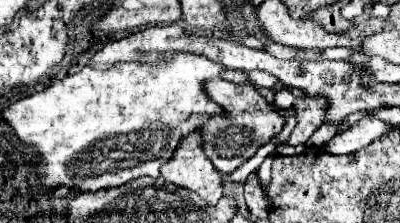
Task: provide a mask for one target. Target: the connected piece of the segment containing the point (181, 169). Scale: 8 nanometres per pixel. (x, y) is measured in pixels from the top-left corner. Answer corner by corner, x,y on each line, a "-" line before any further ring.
198,132
182,138
174,156
162,164
160,176
180,188
198,192
208,204
216,204
224,190
222,174
202,152

